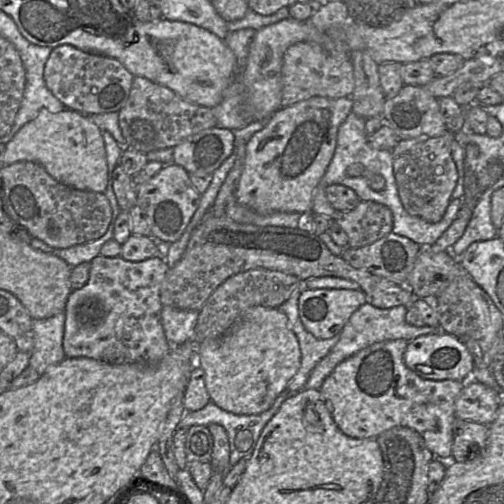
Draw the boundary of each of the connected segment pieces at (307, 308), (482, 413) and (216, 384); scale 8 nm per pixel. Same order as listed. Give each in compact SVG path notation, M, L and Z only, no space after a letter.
M304 288L298 313L304 328L318 339L338 335L352 313L369 298L361 289Z
M469 379L456 399L455 416L489 426L494 421L501 402L500 389Z
M278 308L247 309L222 336L196 345L196 365L205 372L210 400L237 415L256 415L268 410L297 373L301 352L285 313Z

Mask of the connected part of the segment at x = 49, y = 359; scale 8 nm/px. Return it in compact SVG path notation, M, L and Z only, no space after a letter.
M60 312L45 319L33 321L34 347L29 365L41 376L45 371L66 358L63 350L65 313Z

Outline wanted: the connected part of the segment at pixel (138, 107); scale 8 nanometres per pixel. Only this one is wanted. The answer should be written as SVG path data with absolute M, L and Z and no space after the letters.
M139 76L134 77L128 100L118 113L125 147L145 154L174 148L191 136L218 125L211 108L190 103L171 89Z

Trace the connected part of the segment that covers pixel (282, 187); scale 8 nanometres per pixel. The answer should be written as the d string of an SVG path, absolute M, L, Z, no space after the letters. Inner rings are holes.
M315 96L275 111L266 126L256 132L245 145L243 169L234 192L236 201L261 215L312 211L314 192L322 182L322 177L333 157L338 129L352 112L352 107L351 97Z

